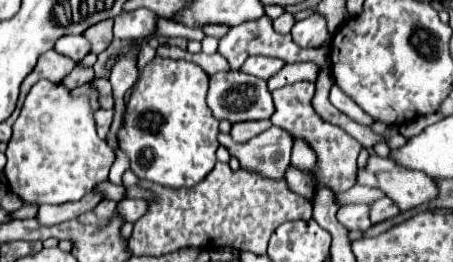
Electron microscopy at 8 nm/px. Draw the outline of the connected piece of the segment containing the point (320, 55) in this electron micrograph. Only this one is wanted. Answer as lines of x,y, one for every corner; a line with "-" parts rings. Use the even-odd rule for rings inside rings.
261,17
259,21
249,21
249,23
243,23
243,25
245,27
239,27
239,33
237,31
233,33
233,29
231,29
231,33
227,33
219,39
219,53
229,61
232,70
239,70
239,67
243,65
243,61
255,52
265,52
265,56
280,58
283,61
289,61
289,63
291,61
293,63
313,61
321,69
325,67
325,49
303,49
303,47
295,45
291,35
281,35
273,29
269,17
-
291,53
293,53
293,57
291,57

